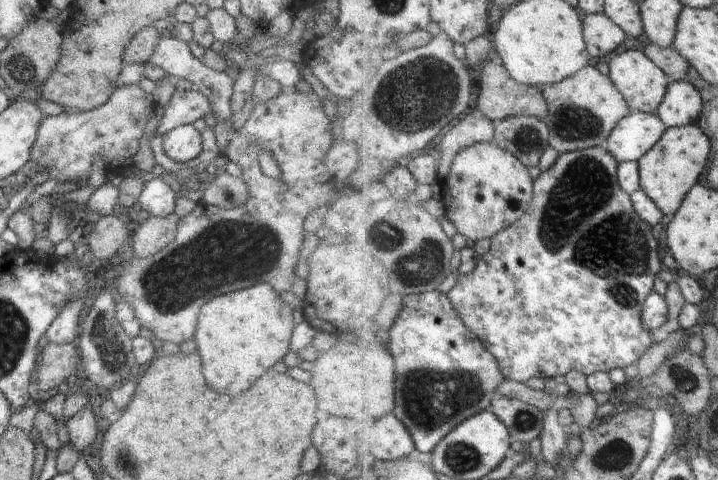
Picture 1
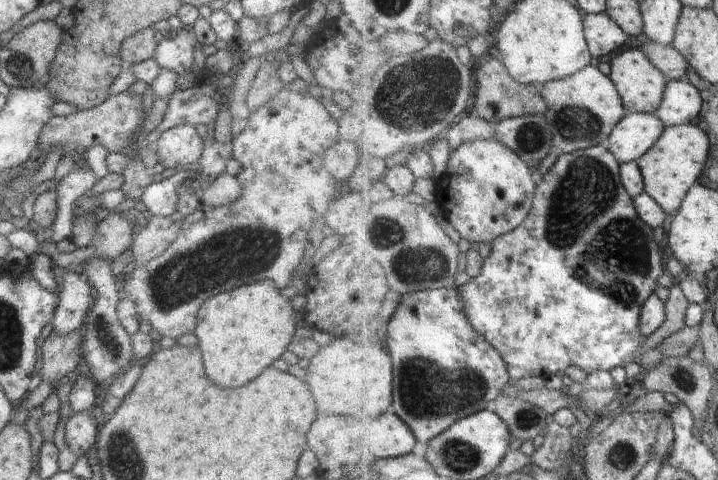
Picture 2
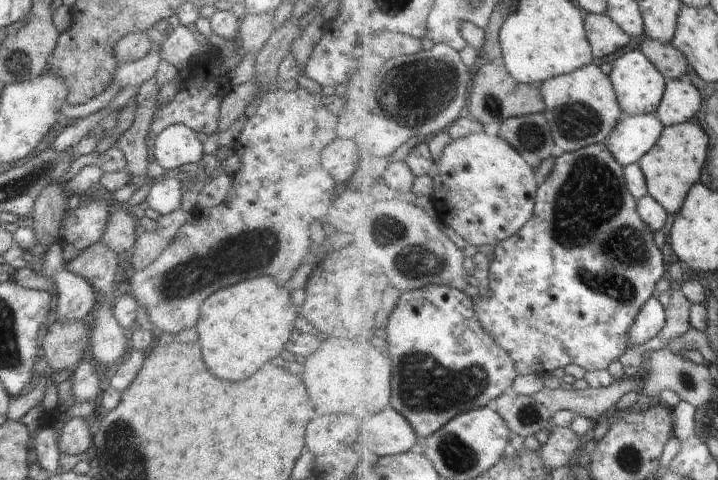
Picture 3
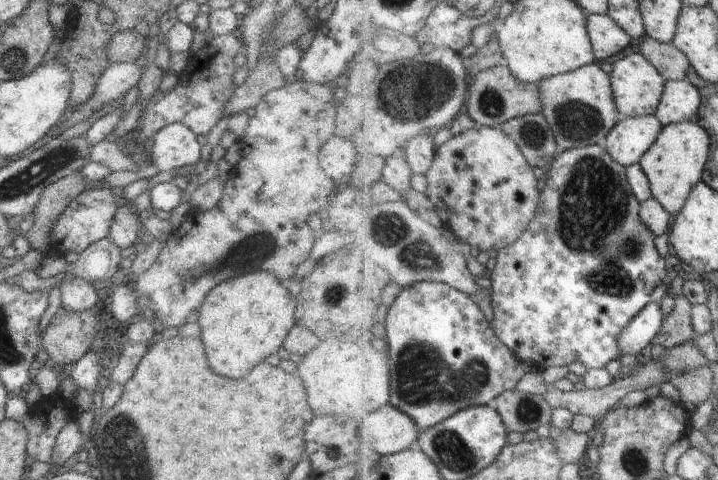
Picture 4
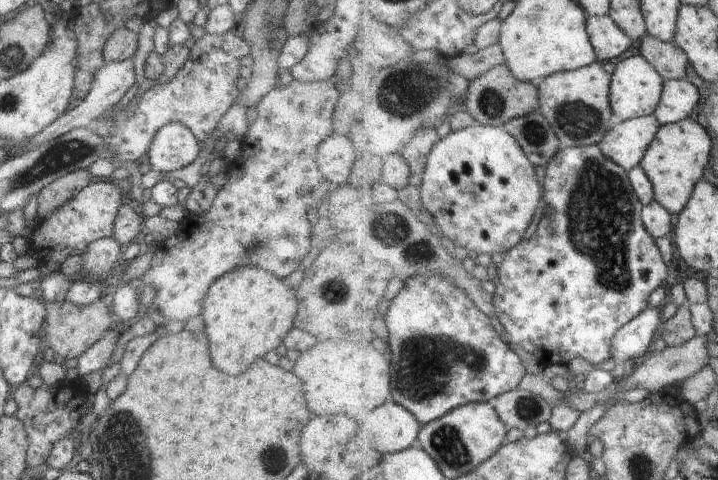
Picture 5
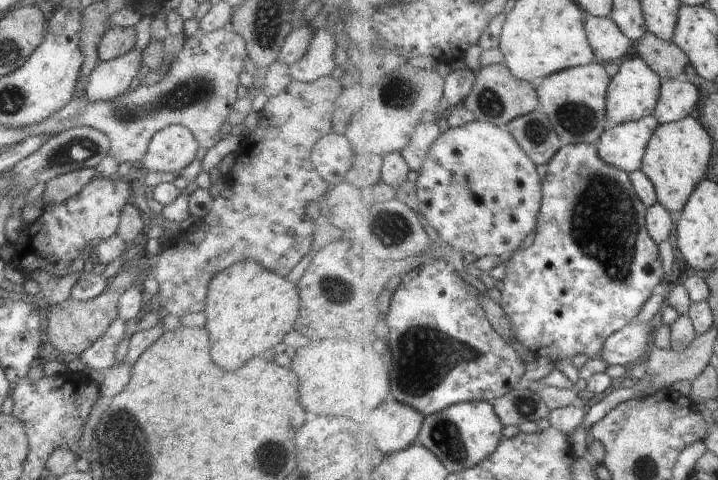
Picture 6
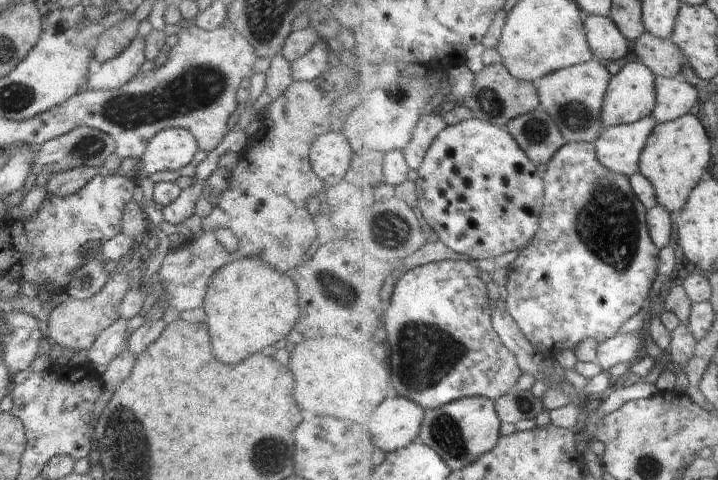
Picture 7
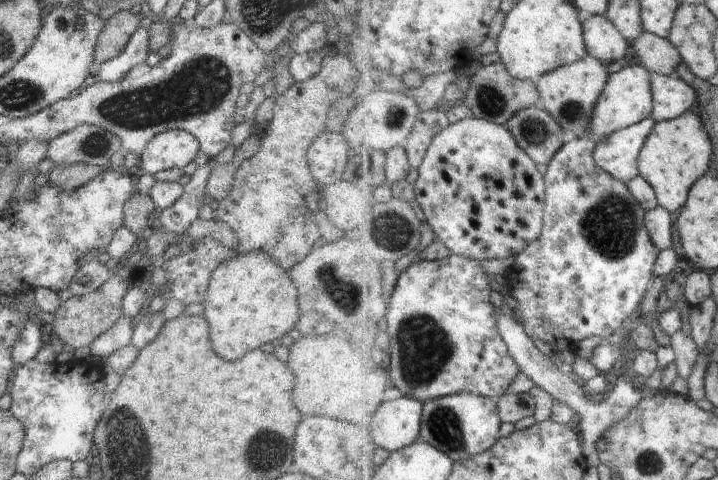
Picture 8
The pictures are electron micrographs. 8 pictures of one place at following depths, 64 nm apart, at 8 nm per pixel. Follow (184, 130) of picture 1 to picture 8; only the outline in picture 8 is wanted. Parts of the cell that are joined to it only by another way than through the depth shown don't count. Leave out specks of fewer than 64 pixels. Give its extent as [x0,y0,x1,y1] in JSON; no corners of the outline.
[140,129,201,174]

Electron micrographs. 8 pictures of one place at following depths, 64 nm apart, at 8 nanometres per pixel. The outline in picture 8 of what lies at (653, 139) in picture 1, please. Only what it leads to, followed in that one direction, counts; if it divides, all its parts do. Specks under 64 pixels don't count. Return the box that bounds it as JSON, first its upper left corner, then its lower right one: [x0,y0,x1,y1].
[597,116,657,186]

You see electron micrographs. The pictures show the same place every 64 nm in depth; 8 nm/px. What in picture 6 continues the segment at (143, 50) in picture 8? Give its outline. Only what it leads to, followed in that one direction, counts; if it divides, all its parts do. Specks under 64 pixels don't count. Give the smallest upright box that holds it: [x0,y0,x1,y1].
[84,48,142,101]

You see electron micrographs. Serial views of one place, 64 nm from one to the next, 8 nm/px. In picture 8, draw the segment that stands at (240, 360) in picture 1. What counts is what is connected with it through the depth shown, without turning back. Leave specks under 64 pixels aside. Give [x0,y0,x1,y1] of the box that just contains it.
[205,251,299,360]

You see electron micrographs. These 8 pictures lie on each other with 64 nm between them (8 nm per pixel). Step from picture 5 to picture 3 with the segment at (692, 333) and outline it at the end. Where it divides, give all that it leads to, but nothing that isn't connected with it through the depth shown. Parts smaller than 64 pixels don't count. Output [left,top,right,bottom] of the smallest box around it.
[620,287,693,370]

